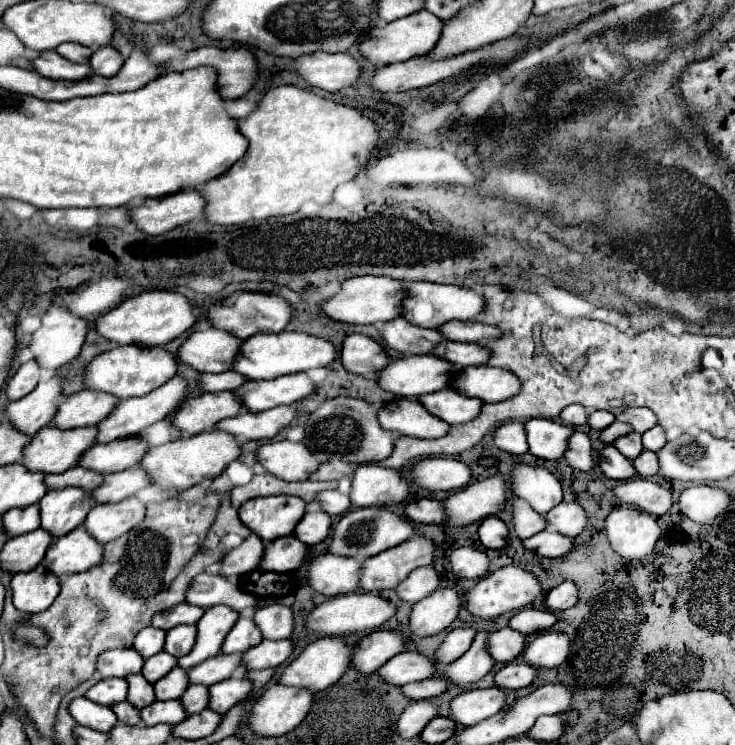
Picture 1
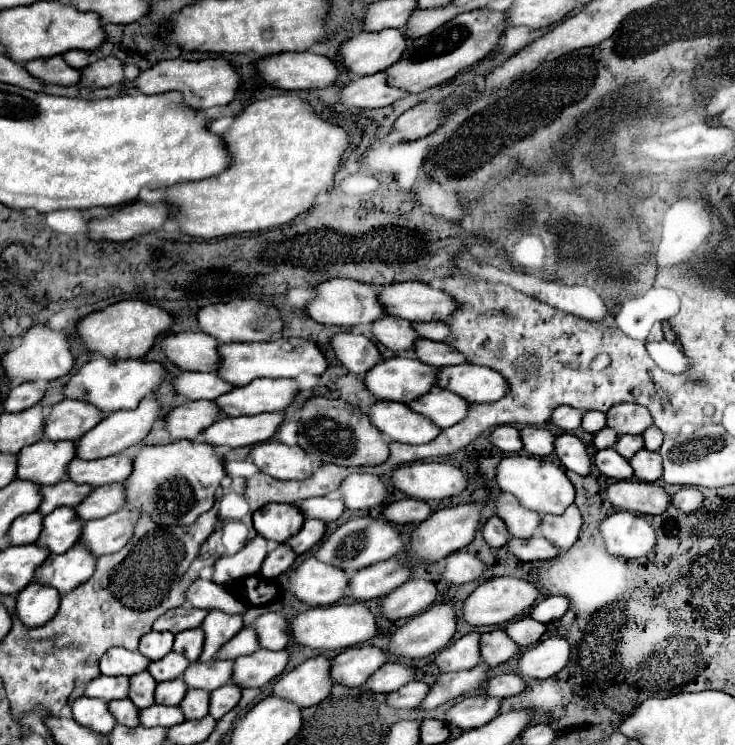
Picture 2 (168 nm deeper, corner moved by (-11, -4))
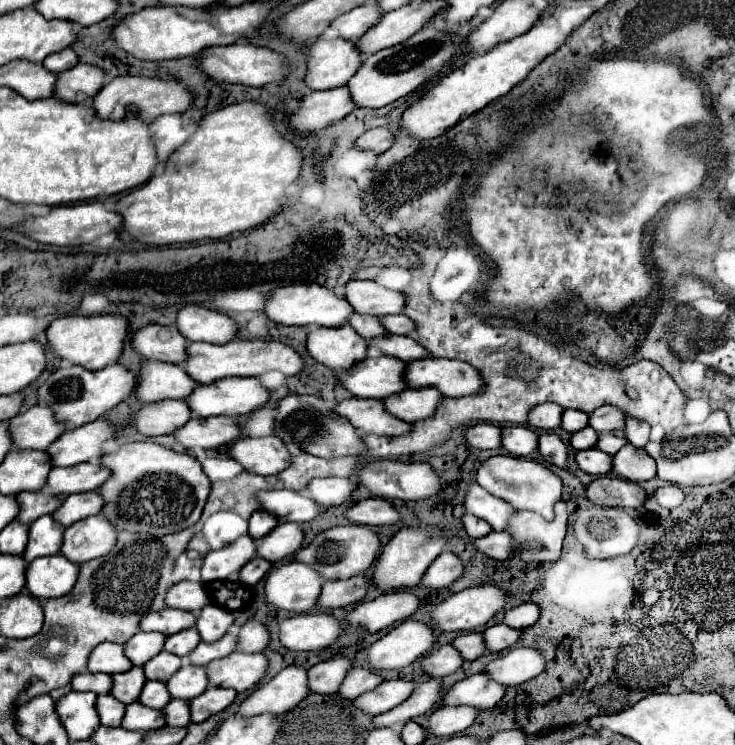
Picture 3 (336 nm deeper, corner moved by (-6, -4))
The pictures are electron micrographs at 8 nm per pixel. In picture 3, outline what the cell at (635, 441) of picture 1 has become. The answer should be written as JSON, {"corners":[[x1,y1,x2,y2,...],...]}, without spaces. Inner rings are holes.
{"corners":[[620,430,620,432,606,432,606,434,600,434,600,438,598,438,598,450,604,450,606,454,616,454,622,446,626,446,628,444,628,440,626,440,626,434]]}

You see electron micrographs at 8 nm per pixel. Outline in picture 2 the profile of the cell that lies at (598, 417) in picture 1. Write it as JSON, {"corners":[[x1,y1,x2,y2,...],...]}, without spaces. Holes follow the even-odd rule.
{"corners":[[585,412,585,414,583,414,581,428,583,428,585,432,595,434,595,432,599,432,599,430,605,428,605,426,607,426,607,418,605,418,603,412]]}

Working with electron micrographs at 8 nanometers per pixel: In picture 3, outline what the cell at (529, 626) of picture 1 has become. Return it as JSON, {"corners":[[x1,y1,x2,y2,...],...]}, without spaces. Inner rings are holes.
{"corners":[[496,624,484,630,484,640,486,640,488,652,500,652,520,640,520,630,510,628,506,624]]}

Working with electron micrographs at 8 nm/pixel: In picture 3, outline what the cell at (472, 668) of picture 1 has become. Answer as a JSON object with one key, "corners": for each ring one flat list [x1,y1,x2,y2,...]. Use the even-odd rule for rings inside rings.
{"corners":[[430,678,426,682,420,682,406,702,388,710,386,714,380,714,374,718,376,728,392,726,392,724,406,724,408,720,412,720,416,716,424,716,424,714,432,712,440,704,442,692,444,692,442,678]]}

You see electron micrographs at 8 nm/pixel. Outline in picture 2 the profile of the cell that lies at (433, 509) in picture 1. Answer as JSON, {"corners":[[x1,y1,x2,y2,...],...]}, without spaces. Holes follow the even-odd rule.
{"corners":[[403,498,381,508,381,516,393,524,419,524,431,516,431,510,421,500]]}

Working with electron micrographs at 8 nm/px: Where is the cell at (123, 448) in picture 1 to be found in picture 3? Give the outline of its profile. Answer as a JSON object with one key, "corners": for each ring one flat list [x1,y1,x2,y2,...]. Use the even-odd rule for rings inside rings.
{"corners":[[76,464,66,468,52,468,48,476,48,488,52,494,76,494,100,488,110,478,110,470,102,464]]}

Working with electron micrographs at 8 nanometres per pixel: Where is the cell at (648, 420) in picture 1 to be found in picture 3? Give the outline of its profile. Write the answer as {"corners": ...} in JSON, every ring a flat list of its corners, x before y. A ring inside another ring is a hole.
{"corners":[[602,406,590,414,588,424,596,428,596,432,614,432,622,430,624,422,626,422,626,412,622,412,622,408,618,410,618,406]]}

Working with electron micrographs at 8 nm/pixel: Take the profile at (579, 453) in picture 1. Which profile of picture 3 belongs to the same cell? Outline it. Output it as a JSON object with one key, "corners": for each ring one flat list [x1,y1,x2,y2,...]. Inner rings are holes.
{"corners":[[546,432,538,438,538,450,546,462,550,462,558,468,568,466,568,450,566,450,564,442,554,432]]}

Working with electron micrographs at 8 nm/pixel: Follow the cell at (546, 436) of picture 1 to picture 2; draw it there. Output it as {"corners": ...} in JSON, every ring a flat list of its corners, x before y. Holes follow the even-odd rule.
{"corners":[[527,426,519,432,521,436,521,442,523,442,523,450,529,454,529,456,549,456,555,446,555,436,545,430,545,428,537,428,537,426]]}

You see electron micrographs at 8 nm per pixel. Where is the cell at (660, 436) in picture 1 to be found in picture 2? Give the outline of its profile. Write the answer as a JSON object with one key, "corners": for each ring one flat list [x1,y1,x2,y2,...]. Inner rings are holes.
{"corners":[[649,426,641,436,645,440,647,450,659,450,659,446,663,444,663,432,657,426]]}

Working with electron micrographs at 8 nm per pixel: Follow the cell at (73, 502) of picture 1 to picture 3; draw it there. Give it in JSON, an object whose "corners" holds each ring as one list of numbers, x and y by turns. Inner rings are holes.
{"corners":[[50,514,34,520,30,524,30,538,28,538,28,546,24,550,24,560,32,562,34,558,40,558,40,556,58,554,62,548,64,530,66,528,62,524,58,524]]}

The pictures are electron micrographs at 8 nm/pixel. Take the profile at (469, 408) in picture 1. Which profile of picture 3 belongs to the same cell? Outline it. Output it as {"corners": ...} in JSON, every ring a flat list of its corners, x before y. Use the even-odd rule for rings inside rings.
{"corners":[[420,388,420,390,404,390,402,394,394,394,384,400,384,406,390,414,402,418,404,422,420,422,436,414,438,406,442,402,442,396,438,390,432,388]]}

